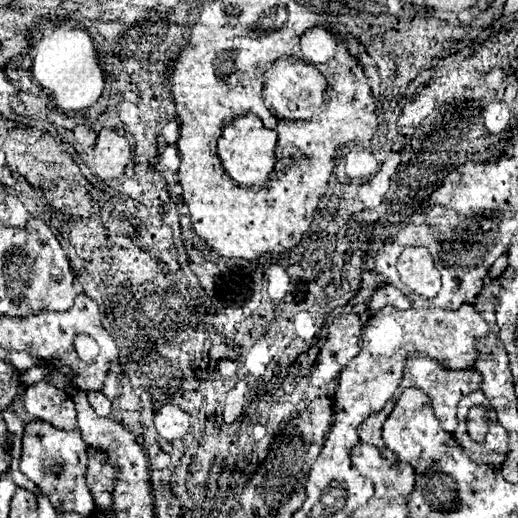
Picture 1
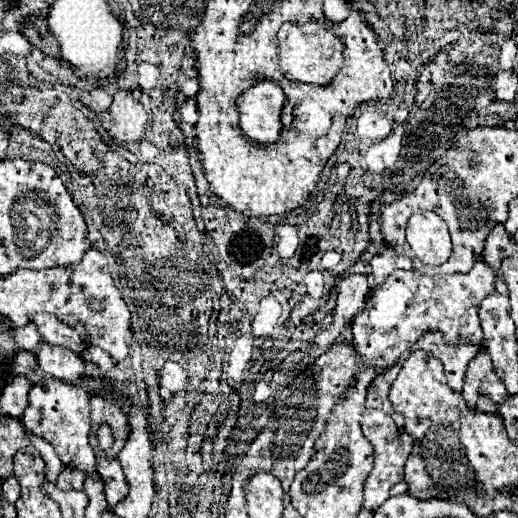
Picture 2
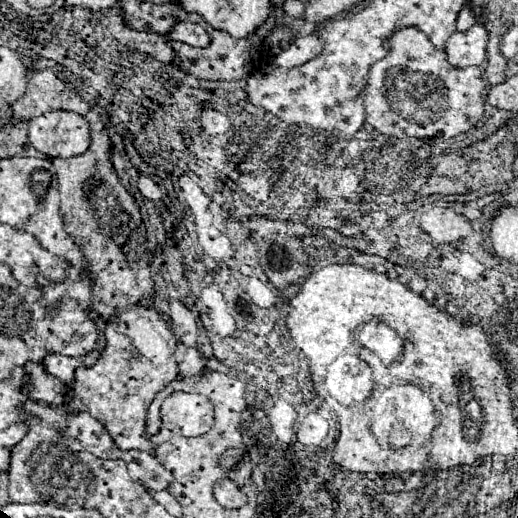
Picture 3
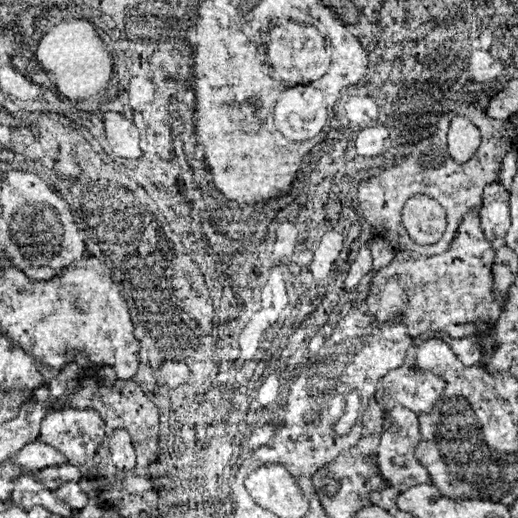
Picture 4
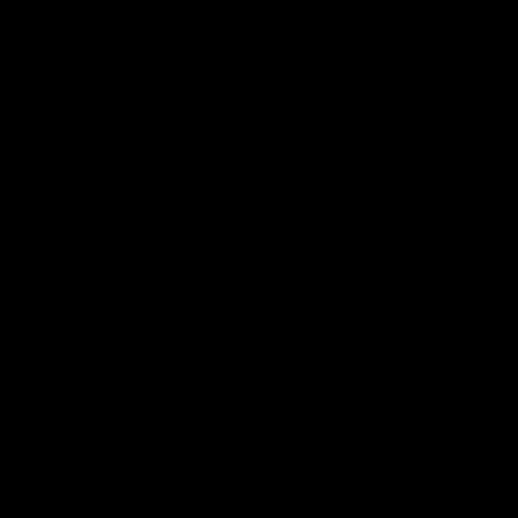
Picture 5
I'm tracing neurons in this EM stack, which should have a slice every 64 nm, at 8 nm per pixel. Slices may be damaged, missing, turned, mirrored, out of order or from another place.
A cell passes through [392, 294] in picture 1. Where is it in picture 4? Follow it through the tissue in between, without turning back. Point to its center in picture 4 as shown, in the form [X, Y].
[381, 249]

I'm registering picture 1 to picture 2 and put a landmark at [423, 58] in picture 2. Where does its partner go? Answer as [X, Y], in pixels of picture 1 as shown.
[408, 92]

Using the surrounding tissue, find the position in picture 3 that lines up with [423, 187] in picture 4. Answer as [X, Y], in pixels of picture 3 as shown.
[215, 433]

